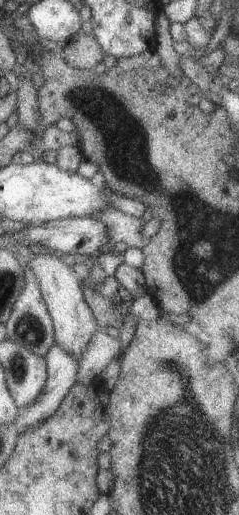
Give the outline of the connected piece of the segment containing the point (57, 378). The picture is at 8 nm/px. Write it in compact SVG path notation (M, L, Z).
M53 344L44 358L47 377L41 393L38 393L35 401L30 401L17 409L17 414L22 418L22 423L16 424L18 435L49 419L75 383L78 361L75 361L70 354L66 354L62 348Z

